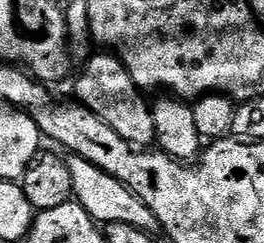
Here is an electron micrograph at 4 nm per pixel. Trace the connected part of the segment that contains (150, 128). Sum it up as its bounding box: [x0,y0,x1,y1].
[74,53,155,149]

